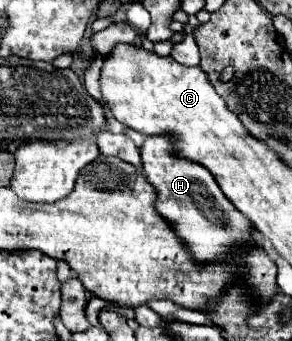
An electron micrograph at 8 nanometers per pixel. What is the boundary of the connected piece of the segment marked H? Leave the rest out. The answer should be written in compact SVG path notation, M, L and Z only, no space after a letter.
M146 136L140 154L144 174L158 190L158 214L162 214L174 224L178 236L190 246L192 258L196 262L210 262L210 258L222 258L230 252L234 240L254 242L250 234L250 220L242 218L242 214L238 214L238 210L234 210L234 206L226 202L226 196L222 194L222 190L218 190L218 184L214 182L210 170L176 154L172 136Z

